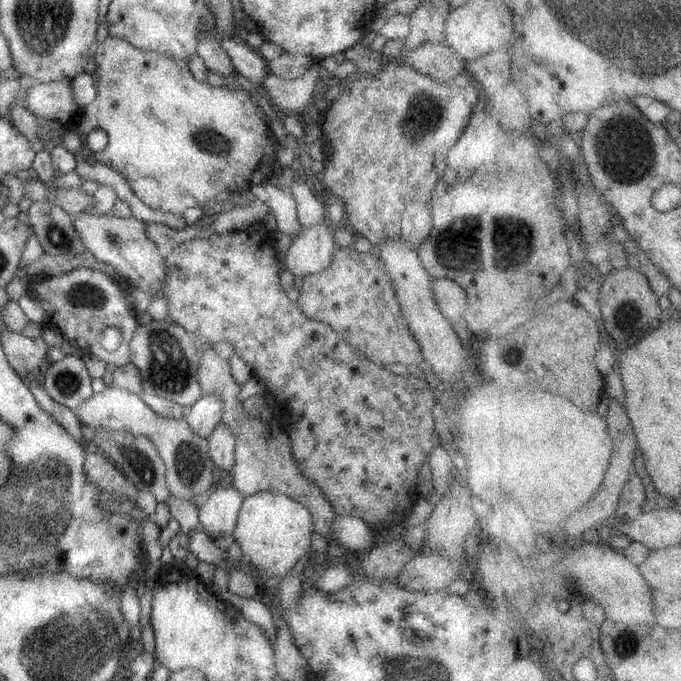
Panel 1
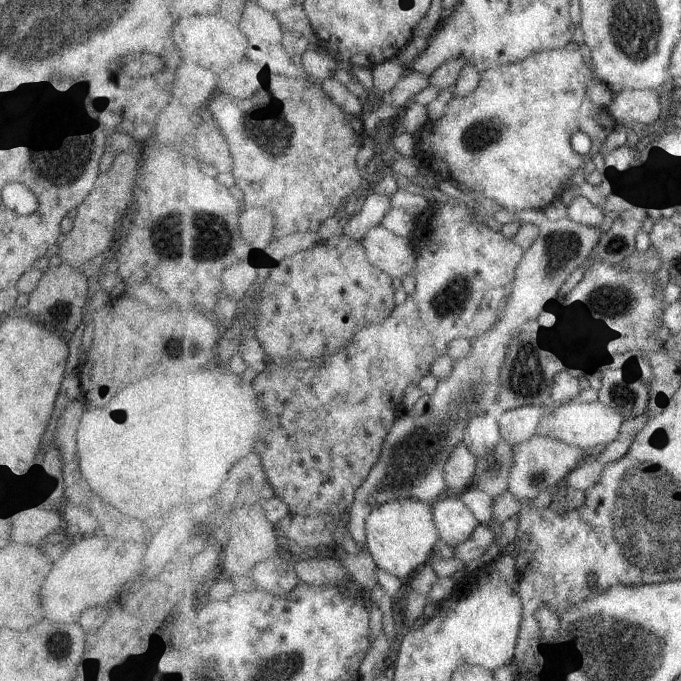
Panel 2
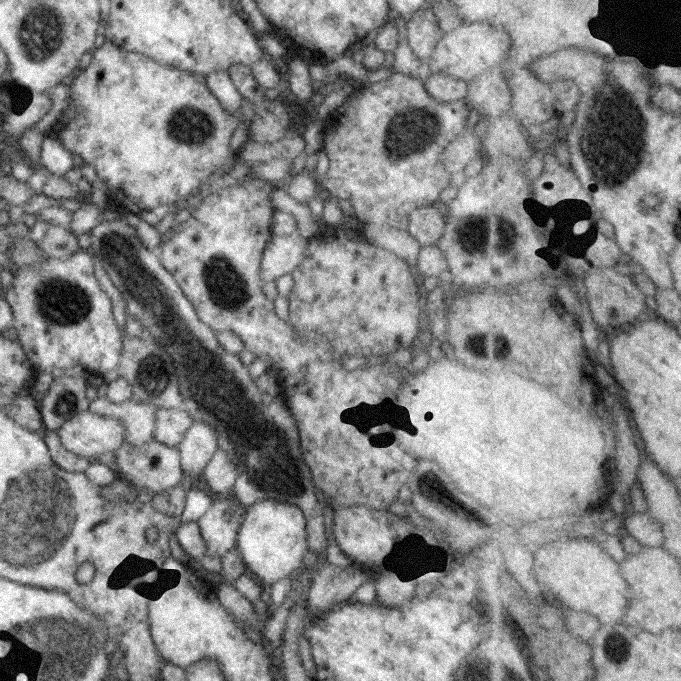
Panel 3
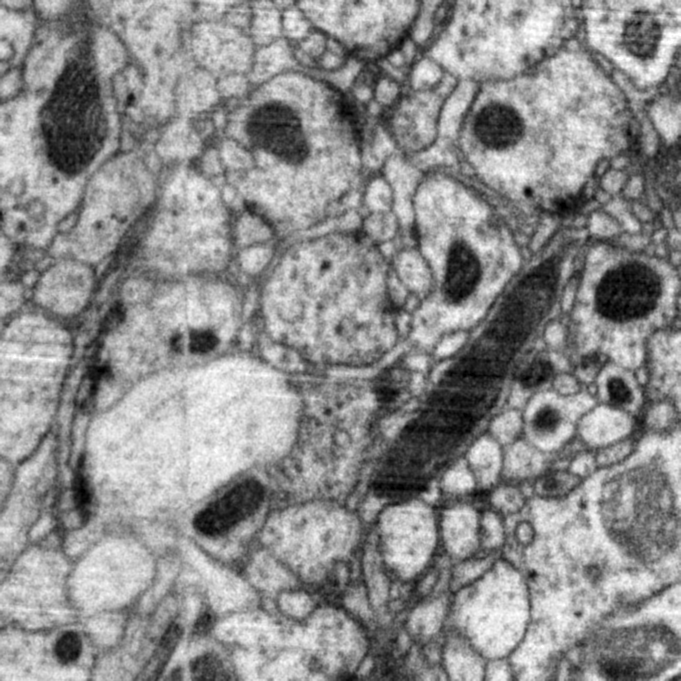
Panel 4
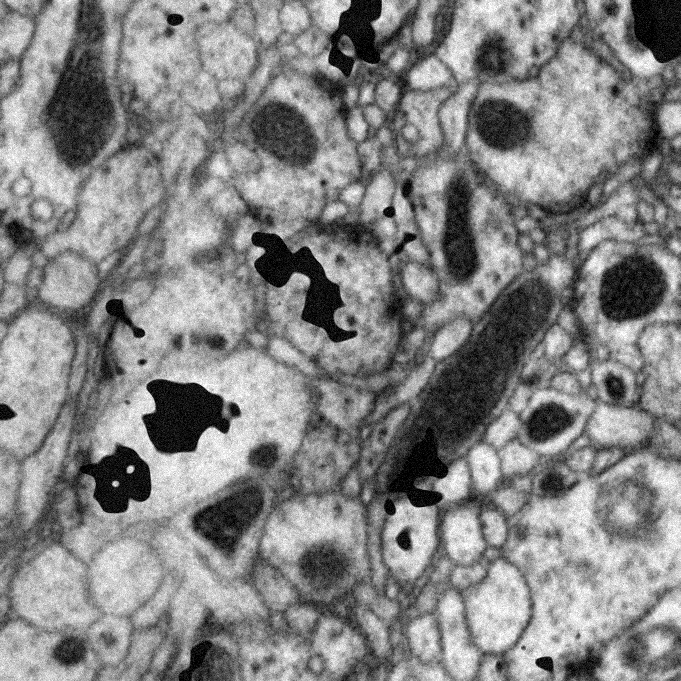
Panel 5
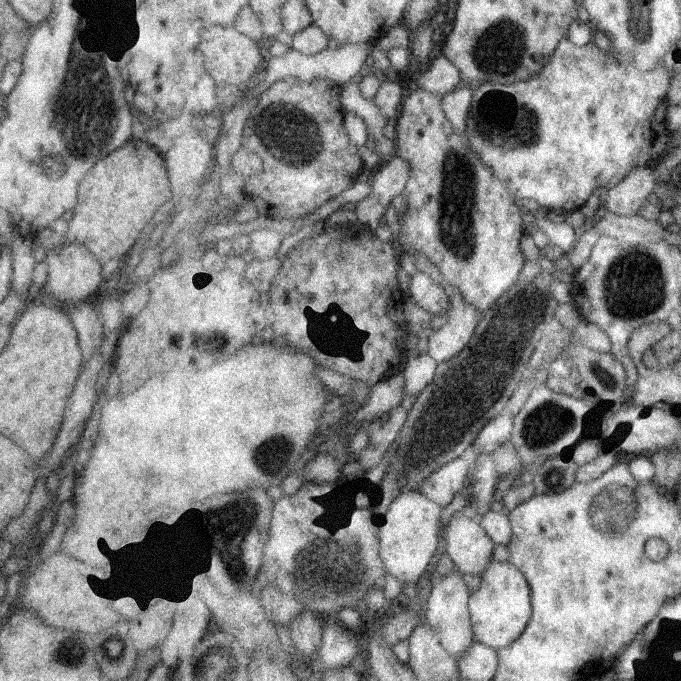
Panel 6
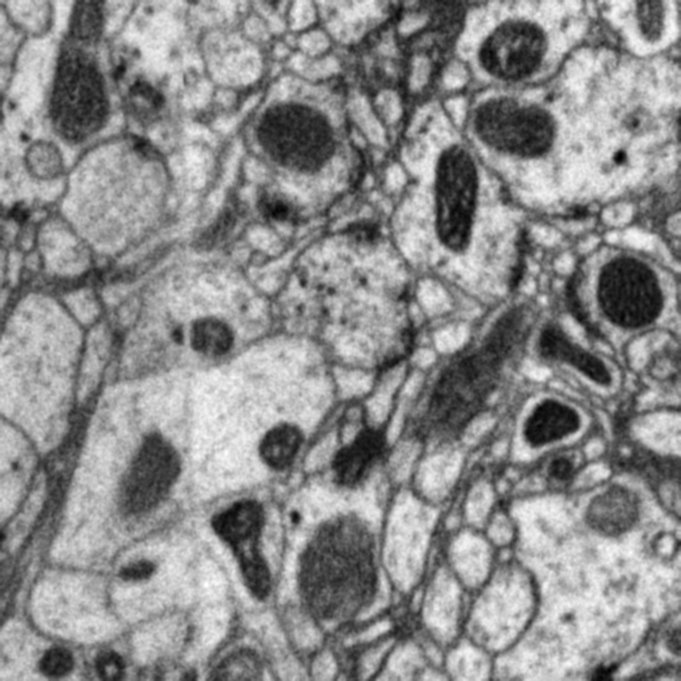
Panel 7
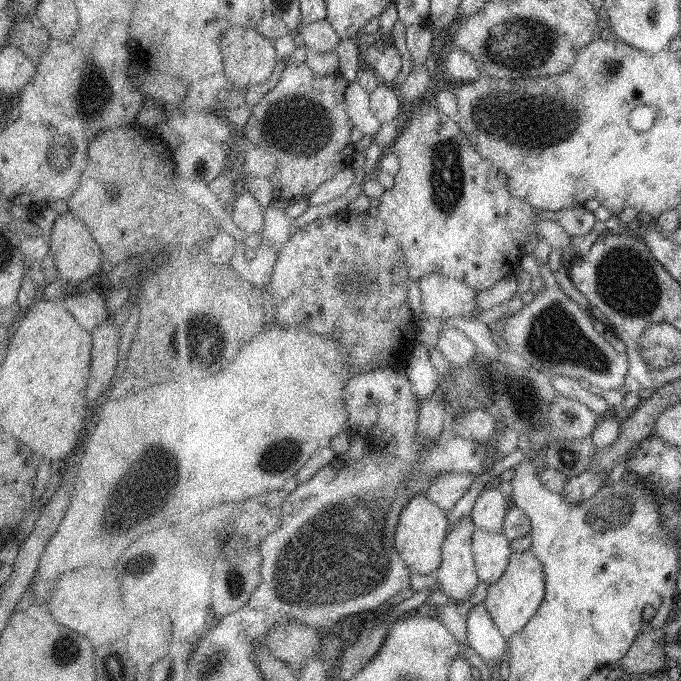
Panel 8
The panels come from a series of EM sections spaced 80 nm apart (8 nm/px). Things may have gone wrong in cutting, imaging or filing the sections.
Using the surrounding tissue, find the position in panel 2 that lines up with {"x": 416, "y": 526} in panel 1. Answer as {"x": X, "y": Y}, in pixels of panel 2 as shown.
{"x": 273, "y": 522}

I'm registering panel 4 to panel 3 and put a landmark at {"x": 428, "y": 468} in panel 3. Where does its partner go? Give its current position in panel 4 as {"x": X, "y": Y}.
{"x": 247, "y": 467}

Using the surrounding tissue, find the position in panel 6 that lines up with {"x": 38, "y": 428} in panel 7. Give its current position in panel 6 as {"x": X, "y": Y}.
{"x": 38, "y": 440}

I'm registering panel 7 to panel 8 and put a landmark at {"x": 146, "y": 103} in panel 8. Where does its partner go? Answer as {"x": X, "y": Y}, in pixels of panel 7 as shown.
{"x": 134, "y": 106}

